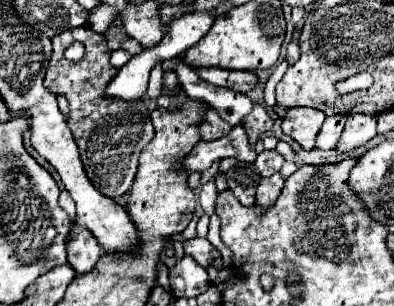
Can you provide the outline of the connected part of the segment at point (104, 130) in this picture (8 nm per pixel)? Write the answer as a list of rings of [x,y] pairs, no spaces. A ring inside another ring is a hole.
[[[76,27],[62,31],[52,39],[54,55],[50,59],[44,87],[58,95],[64,95],[70,103],[68,127],[80,147],[80,157],[84,163],[84,171],[92,185],[106,197],[118,199],[124,197],[134,181],[138,169],[140,151],[152,141],[154,127],[150,121],[150,111],[142,99],[124,101],[124,99],[108,99],[104,95],[104,87],[108,87],[108,79],[116,77],[116,67],[110,65],[110,49],[104,35],[94,33],[90,27]],[[72,43],[82,43],[86,53],[74,63],[64,59],[64,51]]]

